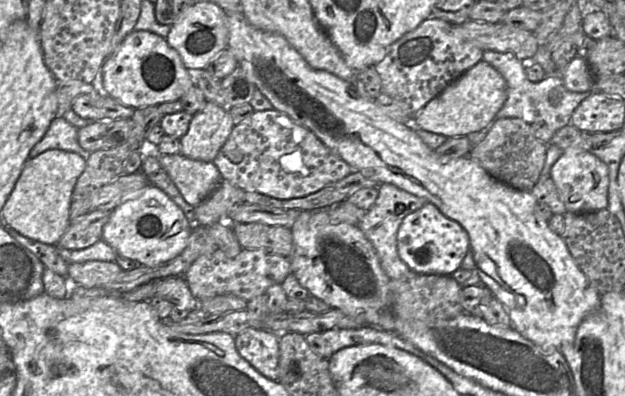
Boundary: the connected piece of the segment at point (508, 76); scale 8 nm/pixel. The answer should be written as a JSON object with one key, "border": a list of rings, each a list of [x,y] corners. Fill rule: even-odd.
{"border":[[[493,50],[483,52],[482,60],[493,66],[505,79],[507,84],[507,99],[496,114],[495,119],[519,118],[528,124],[546,123],[553,131],[571,124],[573,111],[589,95],[589,93],[571,92],[564,86],[558,74],[549,74],[540,82],[531,82],[525,73],[527,62],[518,59],[512,53],[500,53]]]}

